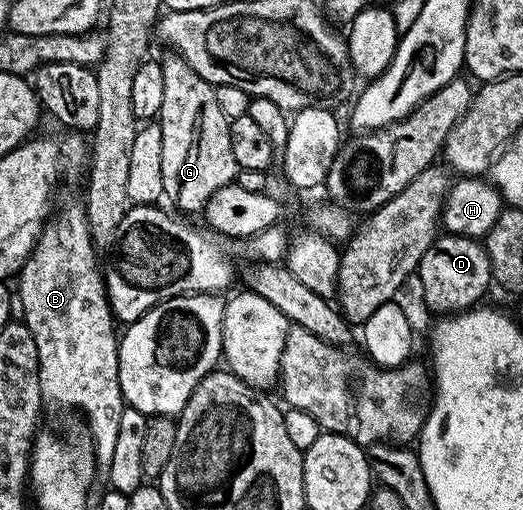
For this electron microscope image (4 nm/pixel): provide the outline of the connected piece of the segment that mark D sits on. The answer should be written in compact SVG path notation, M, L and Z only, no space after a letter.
M442 233L435 238L416 270L416 279L422 282L422 299L430 311L439 311L439 316L453 315L468 311L481 304L486 290L492 287L490 258L485 246L479 240L463 235Z

